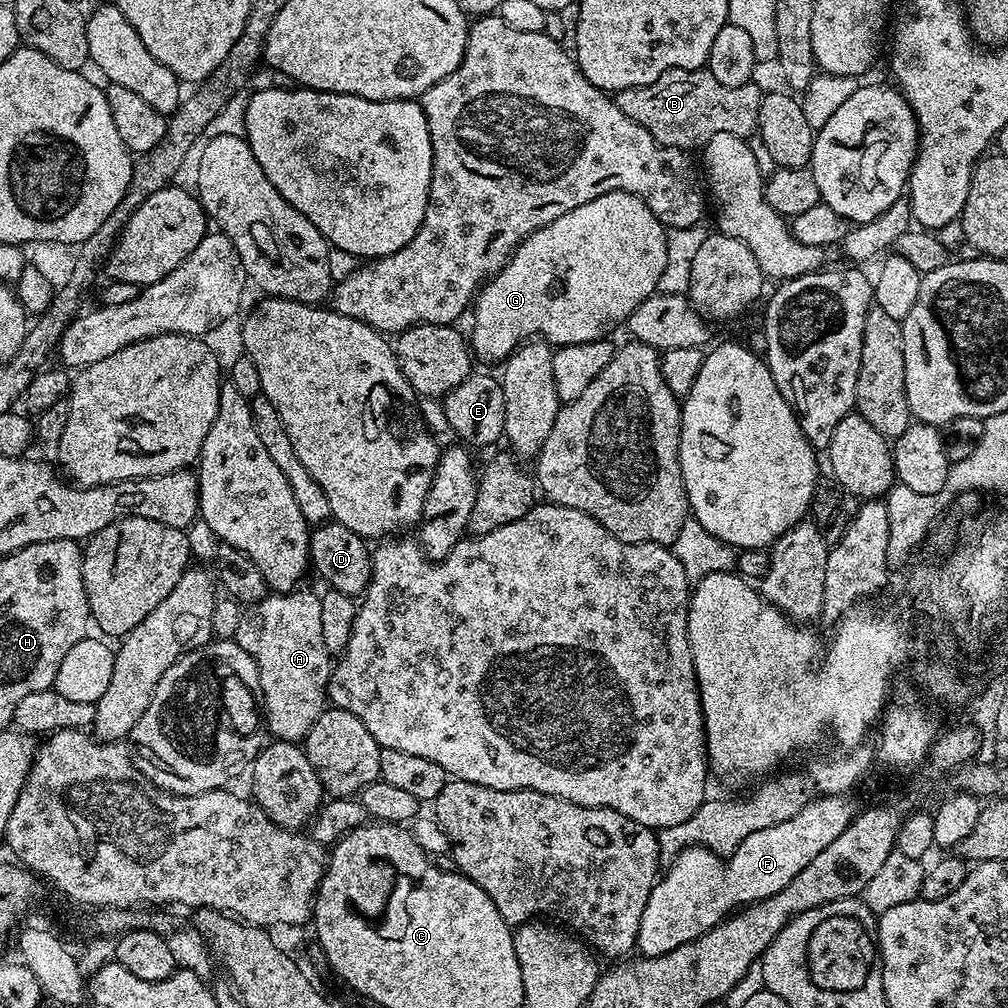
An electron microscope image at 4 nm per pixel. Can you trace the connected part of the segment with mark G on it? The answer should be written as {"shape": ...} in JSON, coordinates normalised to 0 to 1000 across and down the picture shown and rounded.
{"shape":[[[623,190],[597,192],[525,232],[473,289],[466,306],[467,348],[475,356],[477,353],[480,357],[500,359],[517,341],[529,335],[548,343],[600,336],[607,331],[603,329],[609,328],[614,321],[616,324],[623,313],[652,289],[653,278],[661,264],[662,233],[655,217]]]}

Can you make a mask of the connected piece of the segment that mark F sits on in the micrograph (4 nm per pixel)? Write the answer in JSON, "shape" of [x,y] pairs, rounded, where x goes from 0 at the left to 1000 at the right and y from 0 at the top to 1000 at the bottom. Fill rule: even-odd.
{"shape":[[[841,788],[815,790],[804,795],[803,798],[798,798],[796,804],[788,808],[788,812],[752,823],[744,831],[736,834],[721,851],[711,849],[702,841],[693,839],[678,841],[674,847],[666,850],[664,857],[667,858],[664,861],[662,858],[661,864],[652,872],[641,895],[641,903],[637,903],[637,915],[633,919],[631,932],[634,947],[656,948],[668,944],[673,938],[699,929],[727,903],[772,887],[772,883],[784,879],[784,875],[788,875],[788,871],[792,871],[792,867],[796,867],[796,863],[800,863],[800,859],[804,859],[804,855],[808,855],[808,851],[812,851],[812,847],[819,843],[819,839],[823,839],[823,835],[827,835],[831,827],[835,827],[835,823],[842,821],[846,813],[845,794]]]}

